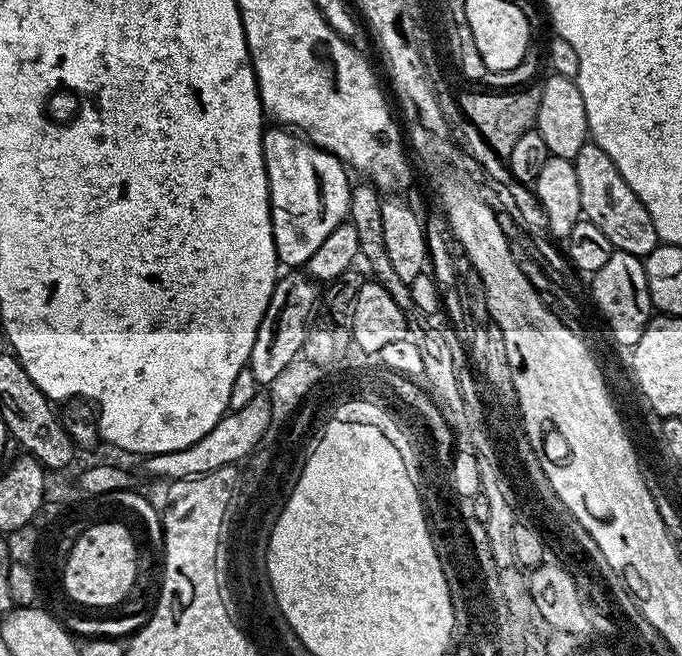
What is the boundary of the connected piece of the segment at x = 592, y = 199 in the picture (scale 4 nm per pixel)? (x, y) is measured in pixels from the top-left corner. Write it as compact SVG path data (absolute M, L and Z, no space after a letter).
M587 143L578 150L576 157L571 160L574 174L578 178L578 198L582 198L580 211L583 219L594 222L606 238L610 238L613 249L625 252L631 256L645 257L661 243L658 230L654 230L654 221L642 202L638 202L638 194L626 186L626 178L618 174L618 166L610 162L610 154L602 150L602 146Z

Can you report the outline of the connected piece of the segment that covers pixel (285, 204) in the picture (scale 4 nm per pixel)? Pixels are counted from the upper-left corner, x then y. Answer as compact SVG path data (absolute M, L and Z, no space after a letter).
M280 126L264 133L264 169L268 175L268 202L272 206L272 237L276 259L284 266L304 266L340 224L348 220L352 188L345 165L323 148Z

